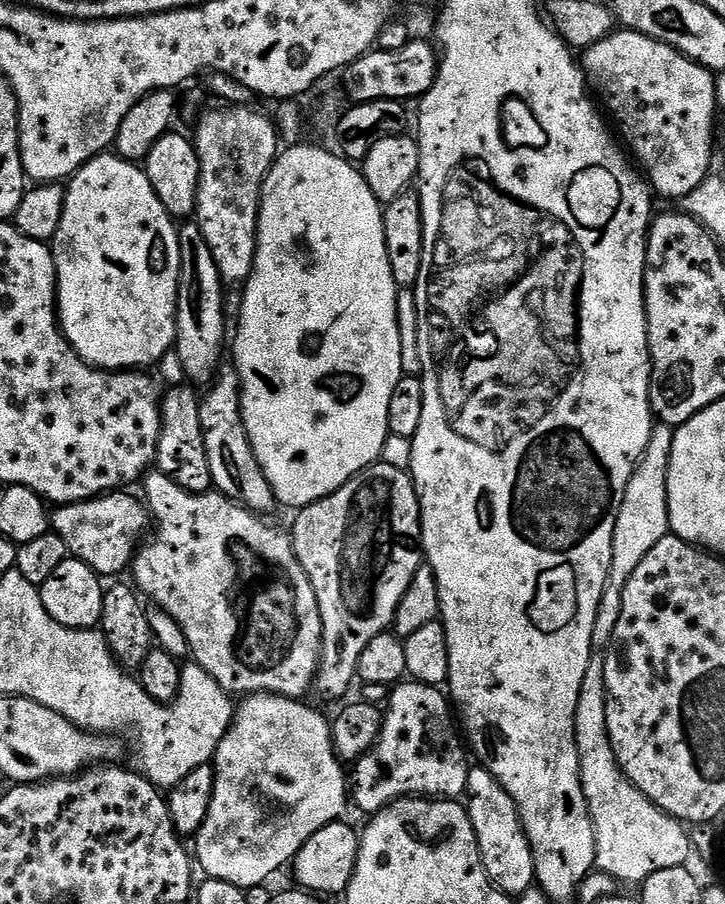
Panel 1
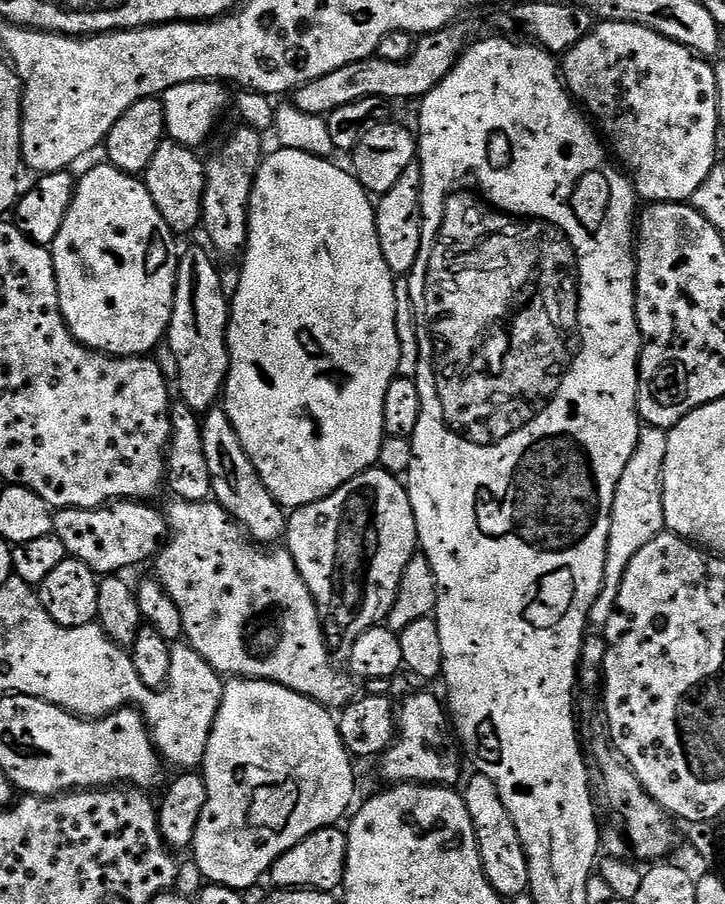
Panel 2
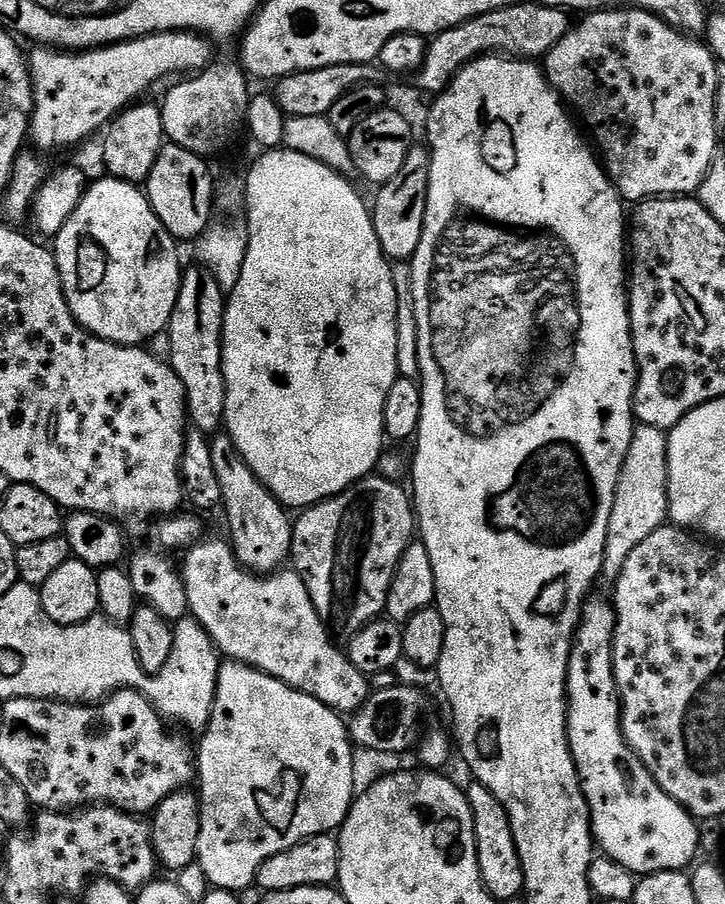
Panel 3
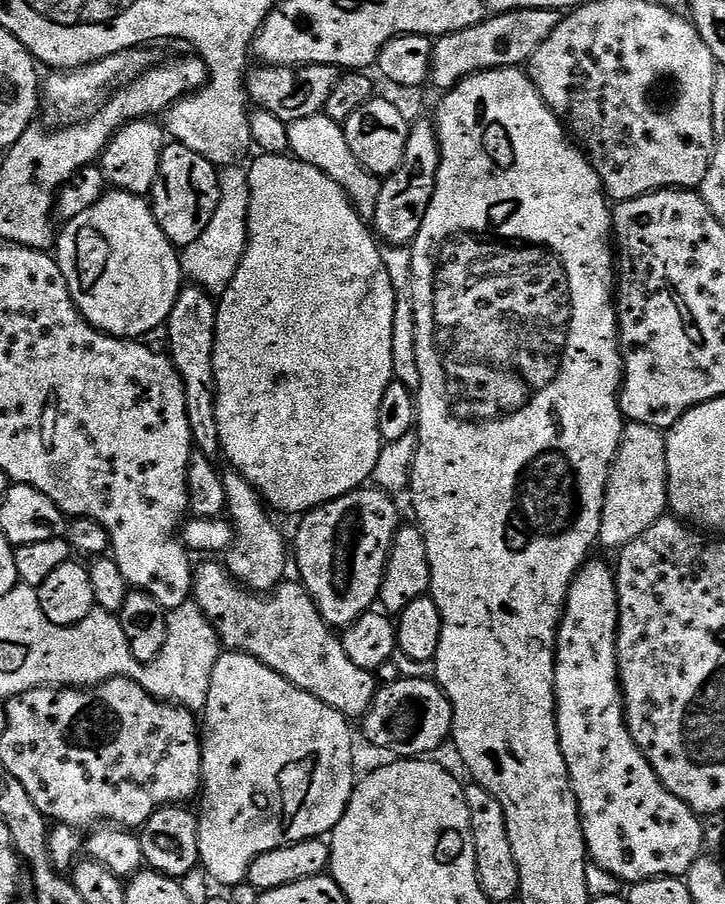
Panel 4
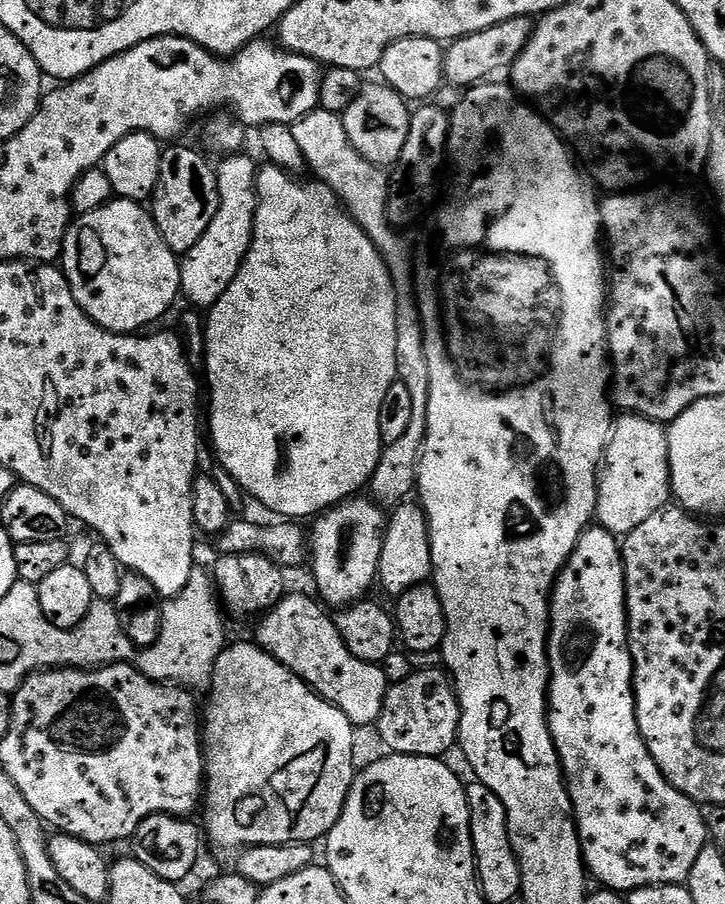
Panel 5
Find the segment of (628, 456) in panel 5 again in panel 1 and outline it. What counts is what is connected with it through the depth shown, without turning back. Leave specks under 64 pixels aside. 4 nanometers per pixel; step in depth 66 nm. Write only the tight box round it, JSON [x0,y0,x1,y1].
[593,423,673,649]

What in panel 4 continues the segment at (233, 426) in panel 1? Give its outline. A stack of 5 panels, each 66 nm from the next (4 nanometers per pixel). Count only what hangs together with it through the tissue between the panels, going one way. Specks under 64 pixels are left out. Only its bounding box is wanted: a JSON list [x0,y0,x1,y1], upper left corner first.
[222,470,290,594]

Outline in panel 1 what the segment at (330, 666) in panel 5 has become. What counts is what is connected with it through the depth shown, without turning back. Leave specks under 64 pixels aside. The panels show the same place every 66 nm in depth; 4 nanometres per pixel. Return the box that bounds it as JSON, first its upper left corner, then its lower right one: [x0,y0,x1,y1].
[130,470,324,698]

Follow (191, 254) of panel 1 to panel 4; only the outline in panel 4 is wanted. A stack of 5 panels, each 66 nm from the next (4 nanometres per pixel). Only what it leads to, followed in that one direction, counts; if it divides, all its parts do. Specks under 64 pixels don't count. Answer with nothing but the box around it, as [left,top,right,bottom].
[168,284,221,463]

